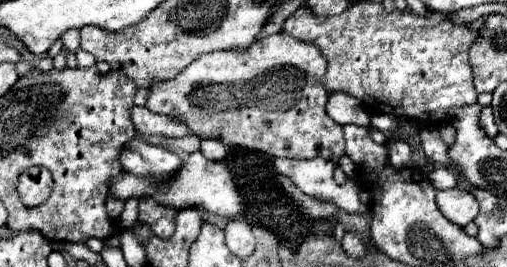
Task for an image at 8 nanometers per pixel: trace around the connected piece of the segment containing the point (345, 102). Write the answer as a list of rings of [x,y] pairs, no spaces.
[[[329,95],[327,101],[327,115],[337,121],[339,125],[345,123],[355,123],[355,125],[371,125],[371,115],[361,107],[357,99],[351,99],[349,95]]]

